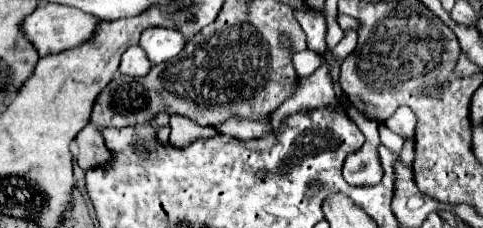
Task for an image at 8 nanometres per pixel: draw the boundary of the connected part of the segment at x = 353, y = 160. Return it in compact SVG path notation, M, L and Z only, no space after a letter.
M350 107L347 113L363 132L366 140L359 152L347 156L343 164L343 178L353 186L375 186L379 184L379 178L383 178L377 156L377 146L380 145L378 122L365 117L355 107Z

